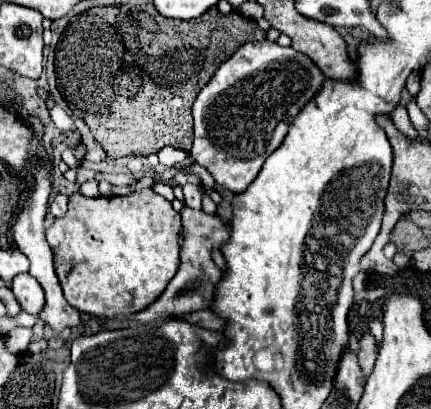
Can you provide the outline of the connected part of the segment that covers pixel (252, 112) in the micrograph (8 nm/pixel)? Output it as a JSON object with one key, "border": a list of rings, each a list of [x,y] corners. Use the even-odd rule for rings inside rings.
{"border":[[[271,41],[247,43],[235,51],[235,55],[225,61],[215,77],[207,83],[203,91],[199,91],[193,103],[193,119],[195,119],[195,141],[191,149],[191,157],[197,165],[205,167],[213,179],[233,191],[243,193],[259,175],[265,159],[281,145],[291,119],[303,109],[303,105],[319,91],[323,85],[323,73],[319,67],[303,53],[293,47],[281,47]]]}

